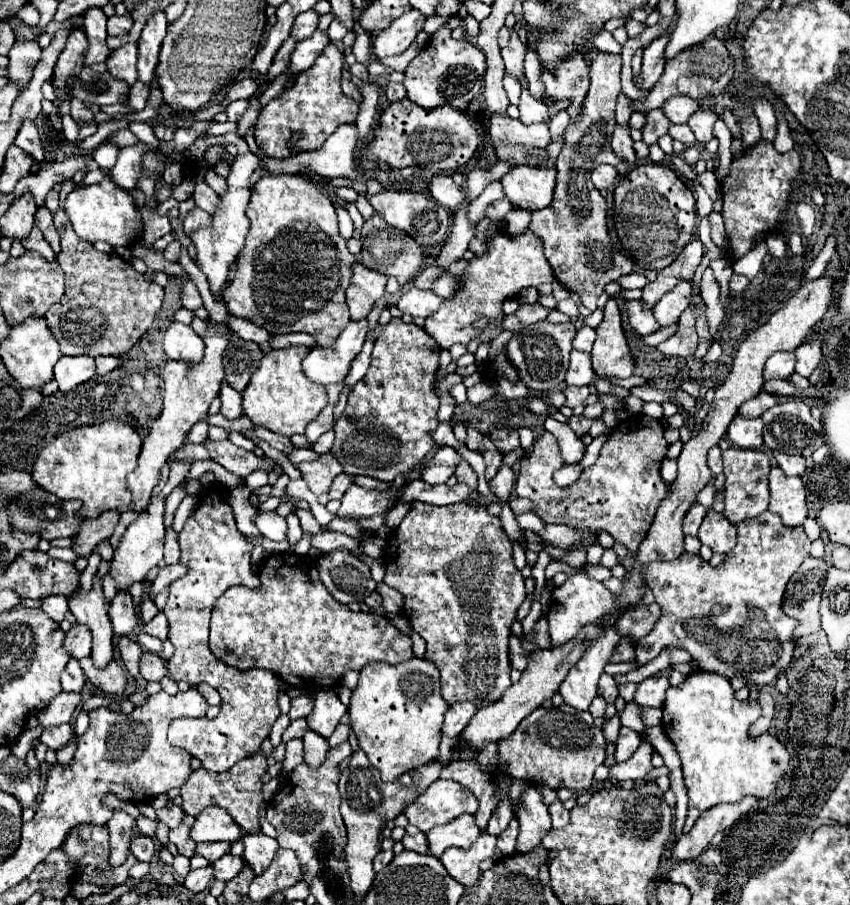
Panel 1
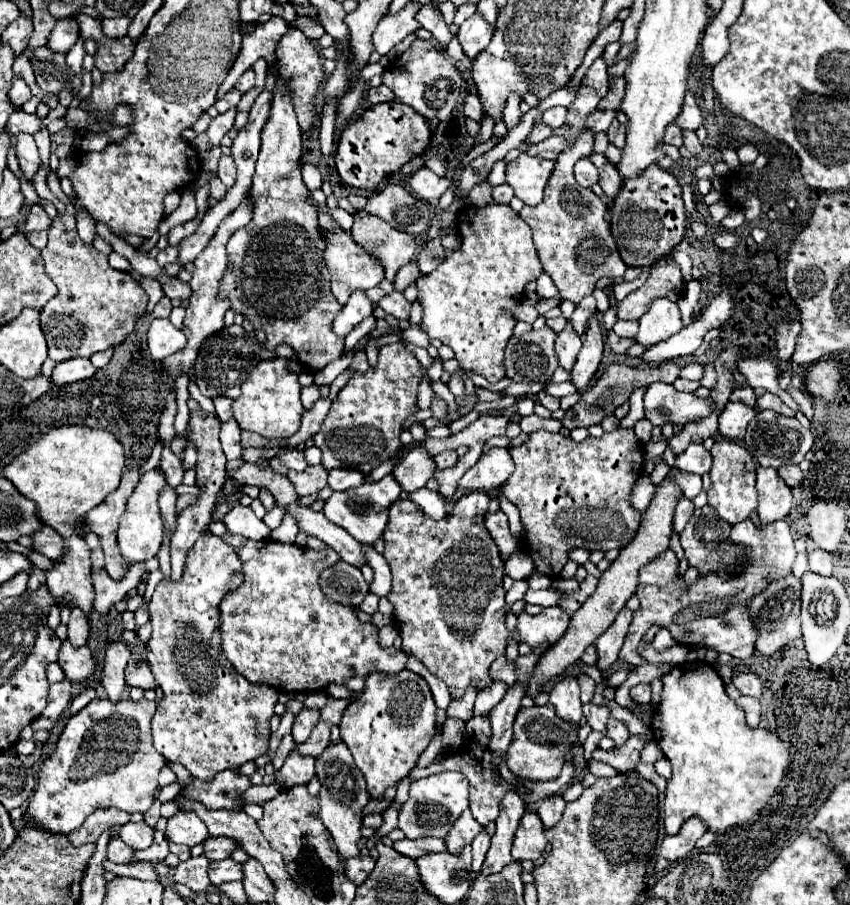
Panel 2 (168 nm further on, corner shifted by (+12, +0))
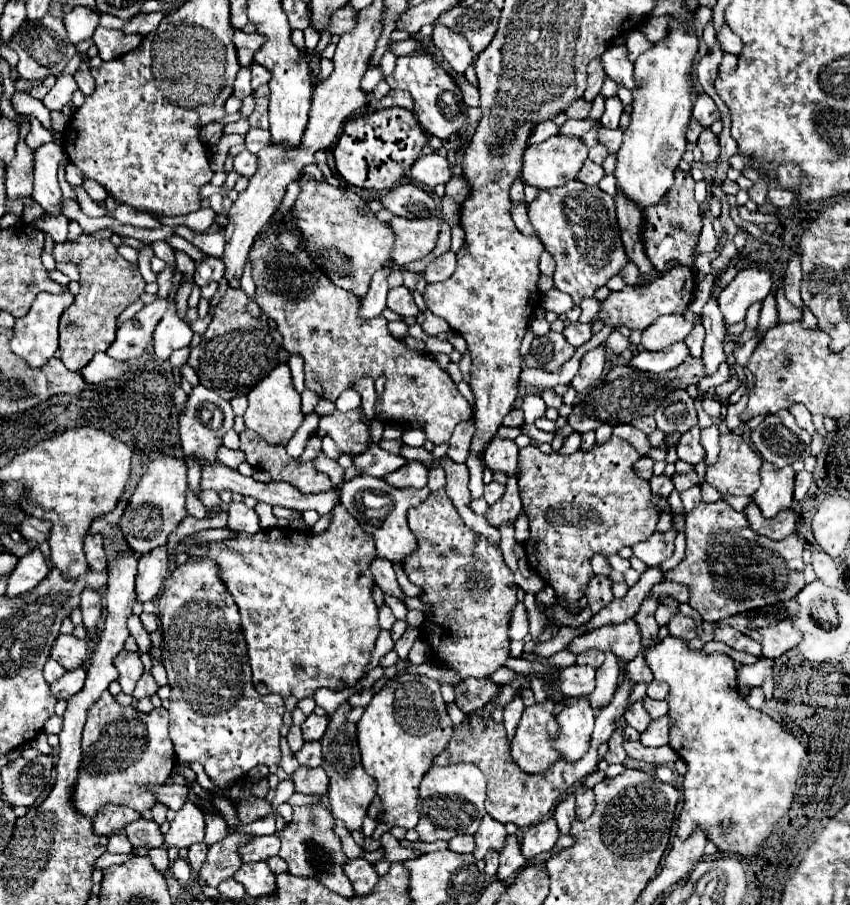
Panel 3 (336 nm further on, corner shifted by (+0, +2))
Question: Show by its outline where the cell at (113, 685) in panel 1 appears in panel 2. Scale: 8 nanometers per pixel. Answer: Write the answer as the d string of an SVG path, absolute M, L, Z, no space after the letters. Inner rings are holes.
M64 641L58 651L58 665L62 667L68 681L88 681L94 673L94 657L88 645L74 647L70 641Z

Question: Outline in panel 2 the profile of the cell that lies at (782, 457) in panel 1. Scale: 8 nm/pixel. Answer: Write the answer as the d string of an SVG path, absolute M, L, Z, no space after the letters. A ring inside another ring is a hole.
M784 465L782 469L778 469L778 475L784 479L784 483L786 483L788 487L796 487L796 485L800 485L804 473L800 471L798 465Z

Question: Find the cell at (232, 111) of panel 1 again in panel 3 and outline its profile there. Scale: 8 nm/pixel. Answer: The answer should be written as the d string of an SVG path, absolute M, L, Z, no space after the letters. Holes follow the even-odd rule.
M240 69L236 83L234 83L234 97L236 99L244 99L252 95L252 87L250 87L250 69Z

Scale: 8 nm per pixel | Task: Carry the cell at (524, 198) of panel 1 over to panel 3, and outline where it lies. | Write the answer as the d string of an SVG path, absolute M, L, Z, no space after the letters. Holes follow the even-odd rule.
M554 135L538 145L528 145L522 157L522 181L536 189L554 189L566 185L570 179L578 175L584 161L588 159L588 149L582 145L578 137L566 137L566 135Z

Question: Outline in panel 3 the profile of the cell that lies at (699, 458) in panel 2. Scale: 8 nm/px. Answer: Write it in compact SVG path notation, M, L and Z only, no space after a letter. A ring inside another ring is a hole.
M696 425L694 429L686 431L686 433L680 437L680 441L678 441L678 445L676 445L676 451L678 451L678 457L680 457L682 461L690 463L690 465L698 465L700 461L704 461L706 451L704 451L704 447L702 447L702 443L700 443L700 427L698 427L698 425Z

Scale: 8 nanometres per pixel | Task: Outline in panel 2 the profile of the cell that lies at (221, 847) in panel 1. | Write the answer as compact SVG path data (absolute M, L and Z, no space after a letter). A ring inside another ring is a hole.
M208 837L208 839L204 841L204 855L206 855L210 861L228 859L236 849L238 849L238 845L234 843L234 839Z

